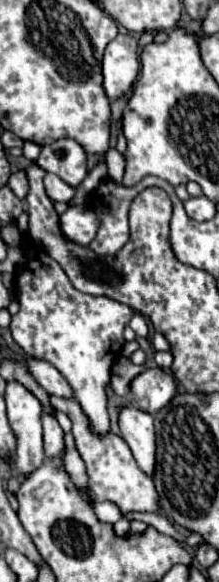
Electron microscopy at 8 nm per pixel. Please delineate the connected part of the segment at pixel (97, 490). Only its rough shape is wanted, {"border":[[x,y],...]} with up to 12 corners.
{"border":[[51,395],[67,413],[95,499],[121,513],[157,511],[153,479],[127,443],[89,431],[77,401]]}

